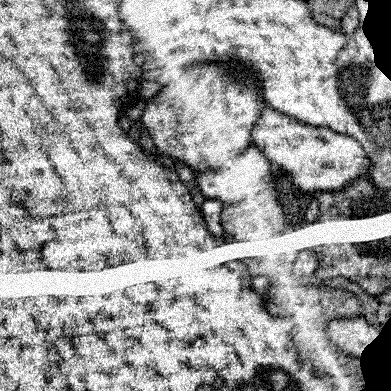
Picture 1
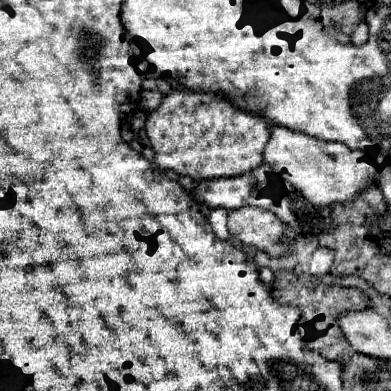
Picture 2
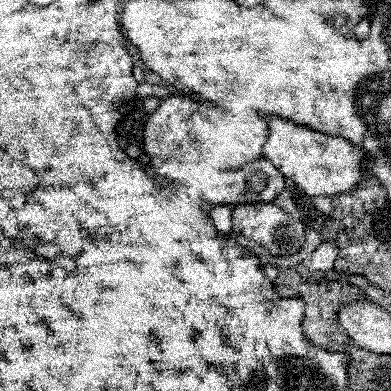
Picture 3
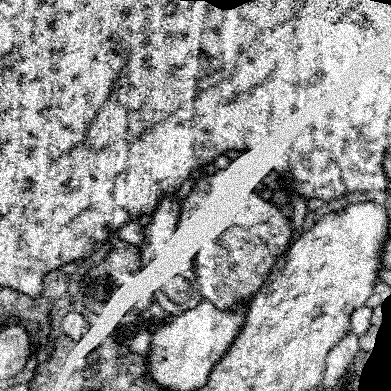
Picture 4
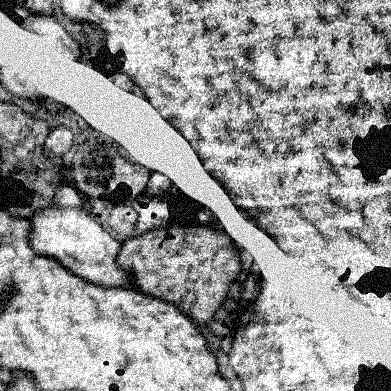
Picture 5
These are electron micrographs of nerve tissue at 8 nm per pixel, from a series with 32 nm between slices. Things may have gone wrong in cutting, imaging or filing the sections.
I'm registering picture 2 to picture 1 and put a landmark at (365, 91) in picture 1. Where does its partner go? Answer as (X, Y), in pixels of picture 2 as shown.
(376, 104)

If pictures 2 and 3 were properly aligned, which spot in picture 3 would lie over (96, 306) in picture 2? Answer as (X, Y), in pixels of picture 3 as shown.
(95, 312)

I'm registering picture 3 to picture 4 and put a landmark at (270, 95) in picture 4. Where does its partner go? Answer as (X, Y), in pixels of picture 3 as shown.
(53, 124)

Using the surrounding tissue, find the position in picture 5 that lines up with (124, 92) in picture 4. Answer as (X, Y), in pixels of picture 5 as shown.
(311, 133)

